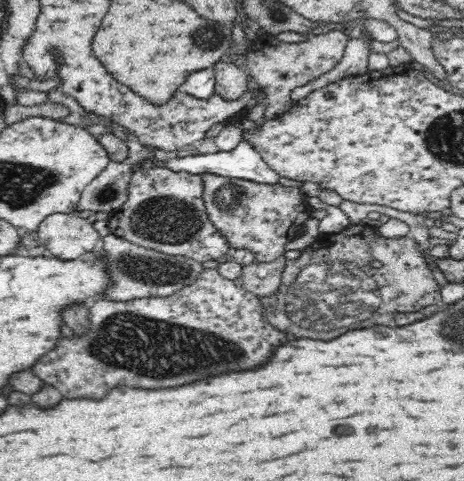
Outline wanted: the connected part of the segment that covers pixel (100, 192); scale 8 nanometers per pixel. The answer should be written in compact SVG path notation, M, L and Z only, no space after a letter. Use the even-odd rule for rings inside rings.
M106 121L103 124L107 132L117 133L126 140L128 145L128 158L121 162L109 162L107 167L95 178L91 180L91 183L88 183L80 195L78 204L74 207L74 212L78 213L80 211L108 211L111 212L115 208L120 208L123 205L123 202L127 199L127 194L125 187L128 184L128 181L131 179L134 167L137 166L137 169L140 167L140 161L143 158L150 158L153 156L153 148L150 145L144 145L139 141L139 138L131 132L129 129L123 131L118 130L118 126L111 121Z

